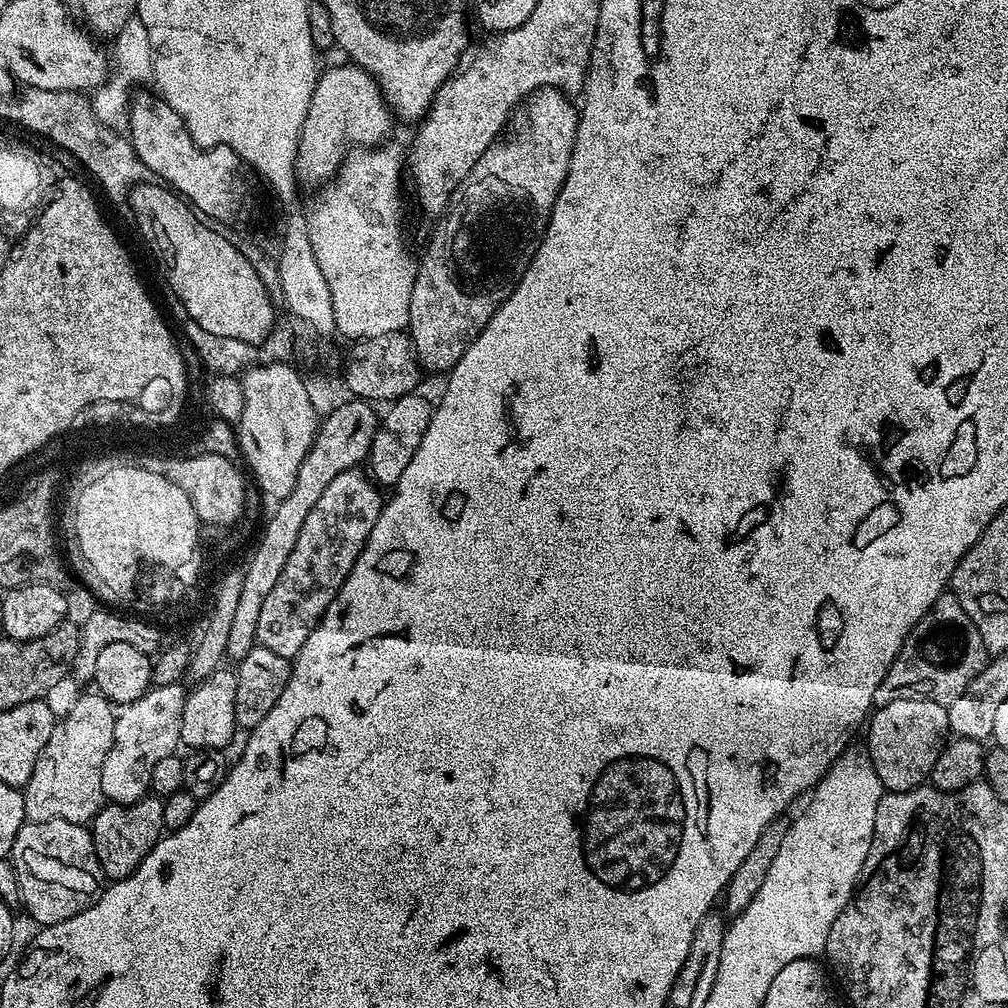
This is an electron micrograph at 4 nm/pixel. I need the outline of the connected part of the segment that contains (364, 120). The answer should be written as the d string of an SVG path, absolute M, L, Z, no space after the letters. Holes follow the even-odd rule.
M351 62L336 64L319 73L316 89L310 98L310 110L300 131L296 151L296 174L301 181L326 182L340 170L342 151L349 146L376 146L388 136L393 113L376 79L364 68ZM347 144L352 144L348 145Z

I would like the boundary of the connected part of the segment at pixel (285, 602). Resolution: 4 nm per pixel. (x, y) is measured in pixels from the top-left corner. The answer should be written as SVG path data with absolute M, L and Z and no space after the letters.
M355 466L338 474L322 490L314 506L310 506L286 564L270 594L266 594L262 610L258 610L256 642L259 647L295 658L360 556L382 507L381 489L360 470Z

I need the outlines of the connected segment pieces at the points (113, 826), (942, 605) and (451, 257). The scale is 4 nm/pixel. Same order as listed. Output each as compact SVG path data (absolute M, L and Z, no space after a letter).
M149 794L133 804L105 803L92 817L90 821L91 846L96 851L100 869L104 871L109 881L115 882L127 878L139 866L142 858L146 858L146 854L152 852L152 847L158 843L165 831L162 822L163 809L163 799Z
M941 594L932 604L931 610L923 616L912 628L912 633L904 640L900 653L894 658L894 662L888 667L886 678L874 690L873 705L883 706L901 698L919 698L921 700L938 700L951 702L956 696L961 696L970 686L970 682L989 663L990 653L984 647L982 634L978 634L978 626L970 622L970 614L962 610L958 598L951 594Z
M547 86L537 88L531 96L527 97L523 101L522 107L510 120L510 128L513 128L516 132L510 133L511 131L509 131L507 135L497 139L495 144L490 145L480 155L478 162L469 170L468 175L460 179L460 185L452 191L452 196L449 198L442 215L435 221L435 224L437 223L436 229L433 230L432 237L428 240L428 253L424 257L422 255L419 257L414 290L410 294L410 318L408 319L407 331L412 337L412 347L416 349L416 358L420 362L421 369L428 371L429 368L432 372L447 373L454 361L466 351L469 344L474 342L474 338L478 338L478 334L484 329L486 322L496 312L496 307L511 294L516 283L520 281L520 275L526 270L528 261L543 233L544 225L548 222L548 215L551 214L554 206L554 198L558 198L558 190L562 190L562 182L566 178L570 166L580 113L577 105L572 105L568 100L571 100L569 93Z

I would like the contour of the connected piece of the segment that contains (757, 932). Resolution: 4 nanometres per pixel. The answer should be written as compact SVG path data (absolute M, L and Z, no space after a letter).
M852 751L841 752L819 784L811 789L804 813L788 825L786 838L782 838L782 846L778 846L778 855L774 857L774 862L770 862L770 870L766 870L762 888L758 894L754 894L746 910L742 910L727 925L720 947L718 972L732 972L732 968L740 968L740 964L766 964L782 970L782 966L790 966L790 962L816 958L823 953L830 926L834 926L834 918L838 918L856 890L874 834L874 814L886 791L867 751Z

